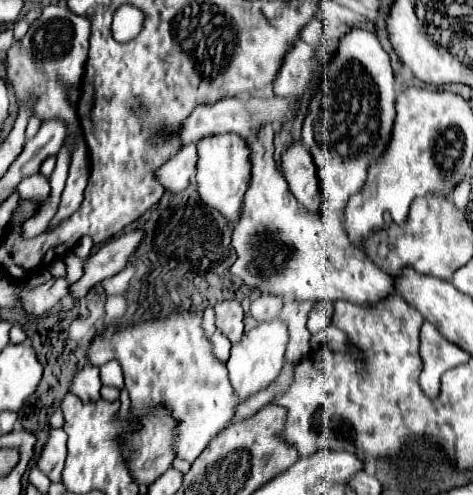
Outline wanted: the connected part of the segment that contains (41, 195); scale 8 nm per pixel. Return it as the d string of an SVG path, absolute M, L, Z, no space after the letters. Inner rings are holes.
M34 173L20 182L17 191L22 199L40 199L44 203L50 193L50 183L42 173Z

